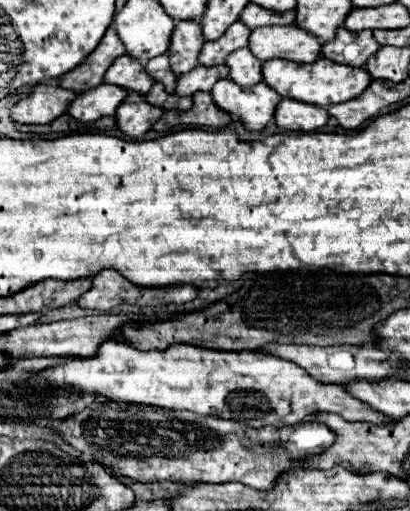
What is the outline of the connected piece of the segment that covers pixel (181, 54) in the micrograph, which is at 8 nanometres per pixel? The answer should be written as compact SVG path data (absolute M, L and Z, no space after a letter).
M178 21L172 37L170 37L170 49L168 49L168 59L170 59L170 69L176 75L188 73L198 65L198 53L204 45L200 23L196 21Z

